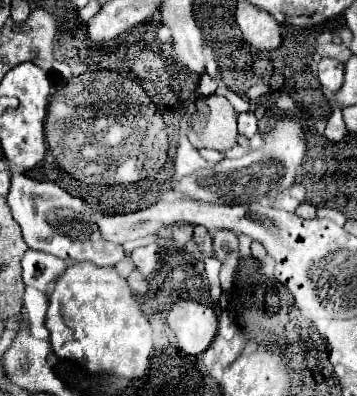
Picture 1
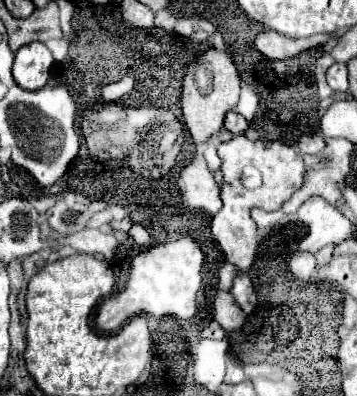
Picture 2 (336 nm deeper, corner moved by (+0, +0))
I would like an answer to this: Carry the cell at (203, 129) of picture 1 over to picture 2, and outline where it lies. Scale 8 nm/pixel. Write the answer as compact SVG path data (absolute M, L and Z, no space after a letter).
M208 48L206 52L198 54L190 62L188 72L186 72L184 80L182 80L180 106L182 106L186 128L190 130L196 144L204 142L206 138L210 138L210 136L214 136L216 132L222 130L226 112L238 104L240 82L242 82L240 74L238 74L230 54L224 52L224 50Z

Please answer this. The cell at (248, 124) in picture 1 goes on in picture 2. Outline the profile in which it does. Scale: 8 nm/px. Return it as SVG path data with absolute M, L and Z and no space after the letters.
M230 110L224 118L224 128L230 130L232 134L244 134L244 130L248 128L248 122L244 120L244 116L236 114L234 110Z

